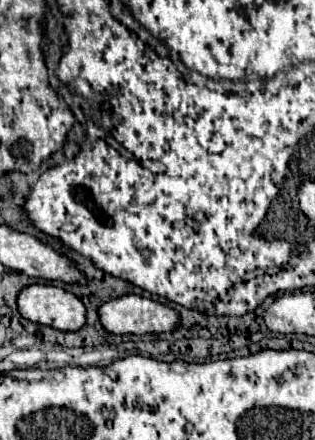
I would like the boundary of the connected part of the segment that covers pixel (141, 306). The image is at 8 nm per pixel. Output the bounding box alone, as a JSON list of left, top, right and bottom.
[99,295,179,335]

